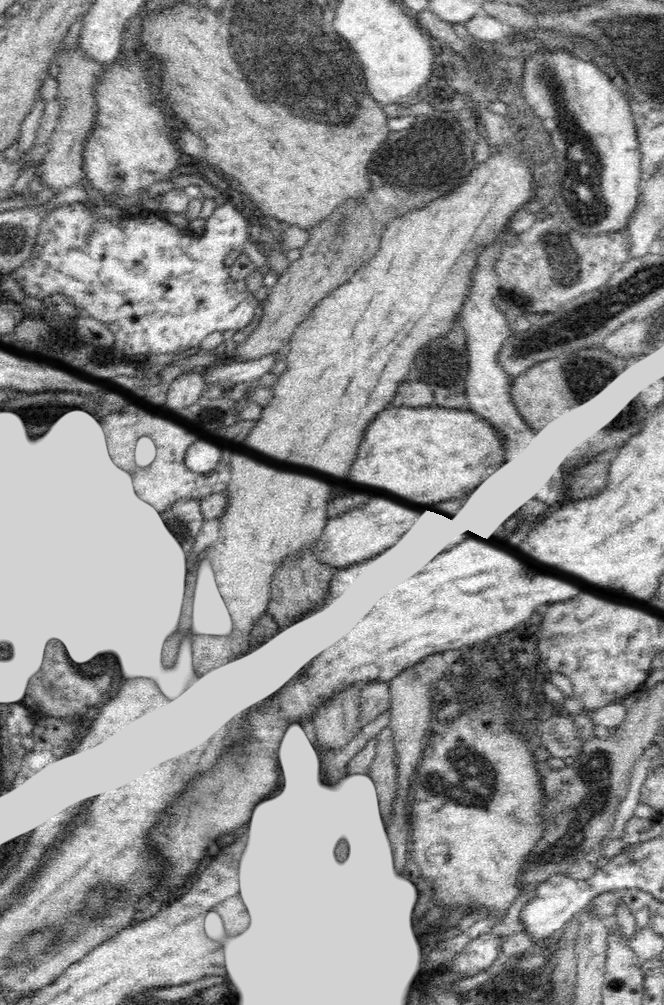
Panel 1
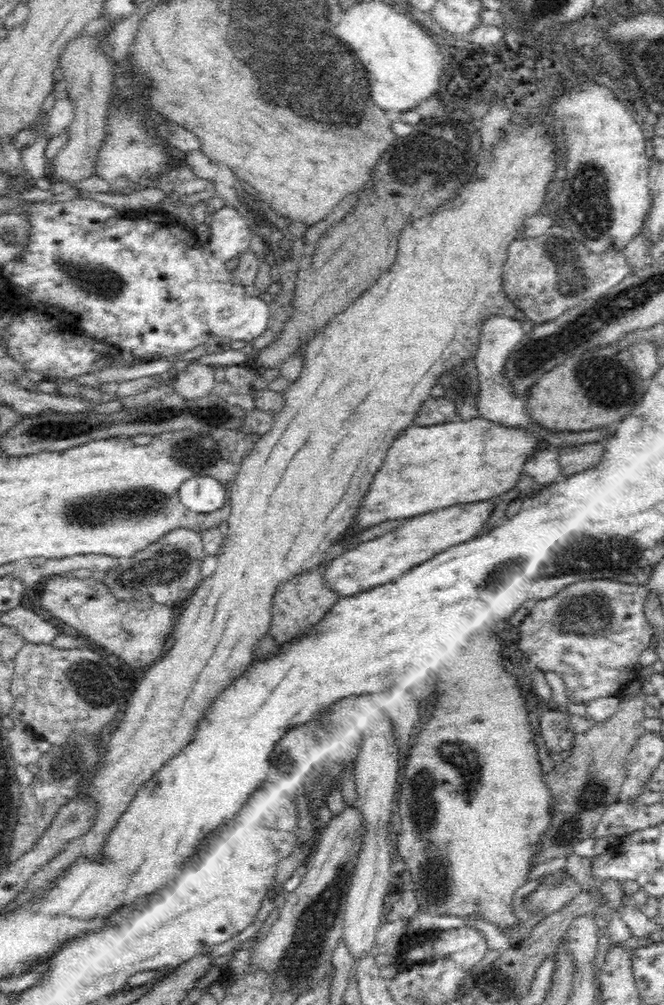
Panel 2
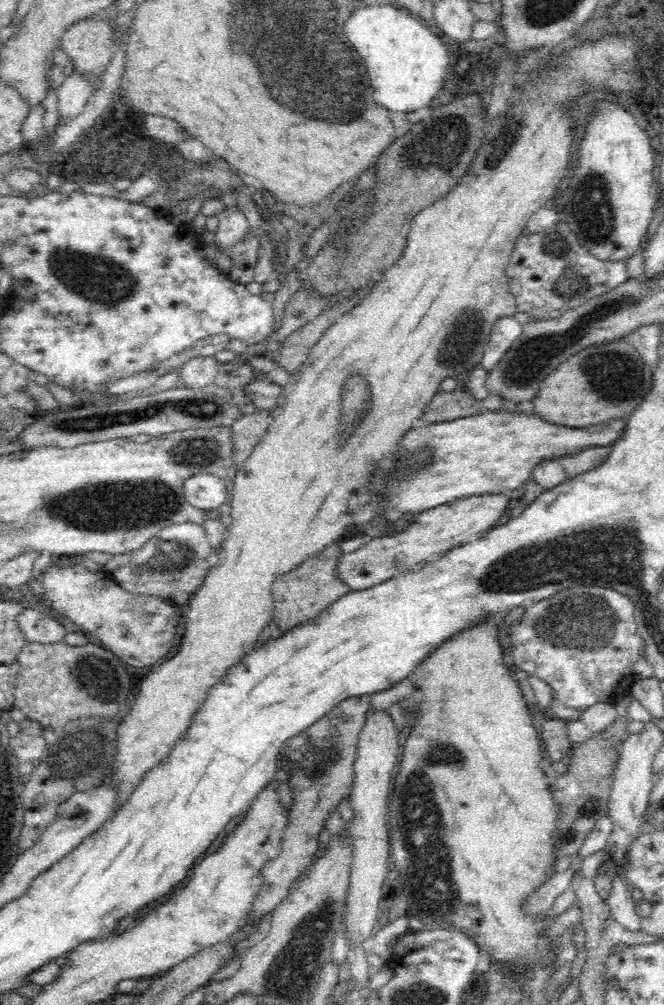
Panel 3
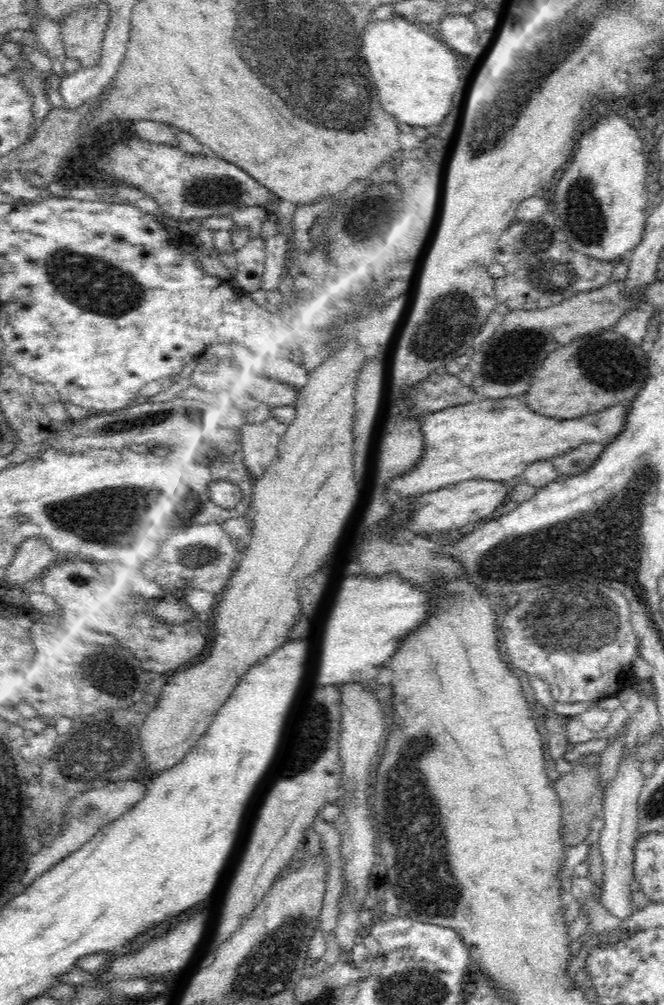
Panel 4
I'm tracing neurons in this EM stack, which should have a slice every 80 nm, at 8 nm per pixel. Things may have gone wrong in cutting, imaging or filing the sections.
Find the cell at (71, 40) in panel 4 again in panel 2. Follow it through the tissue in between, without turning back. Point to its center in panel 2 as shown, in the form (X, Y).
(88, 74)

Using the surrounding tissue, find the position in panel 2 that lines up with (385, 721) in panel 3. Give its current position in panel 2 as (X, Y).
(386, 714)

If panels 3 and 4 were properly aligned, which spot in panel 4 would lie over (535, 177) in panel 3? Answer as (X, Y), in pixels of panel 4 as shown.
(524, 168)

